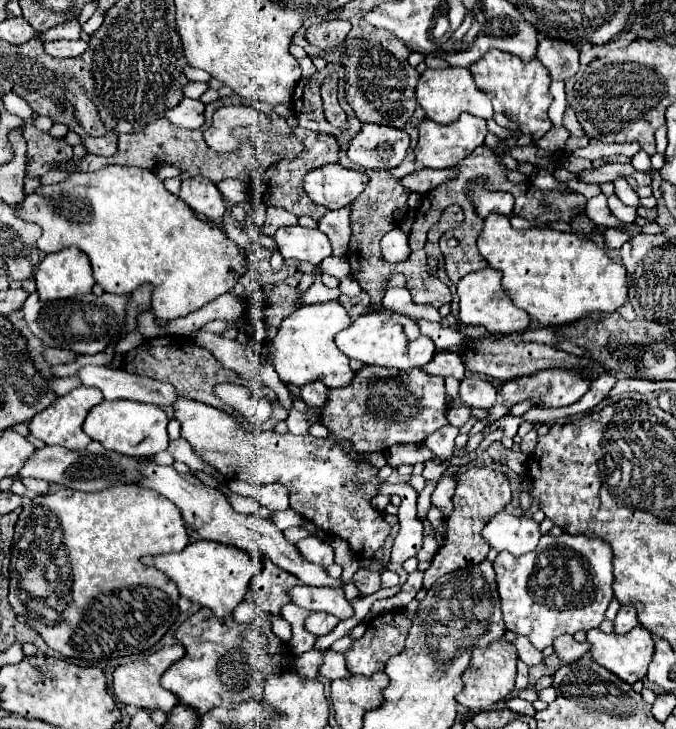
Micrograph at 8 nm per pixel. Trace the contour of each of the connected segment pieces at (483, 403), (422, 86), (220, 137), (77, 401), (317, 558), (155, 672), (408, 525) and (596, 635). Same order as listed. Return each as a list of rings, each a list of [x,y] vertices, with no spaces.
[[[464,378],[460,384],[460,398],[474,408],[492,408],[496,404],[496,388],[482,378]]]
[[[428,68],[426,72],[420,74],[418,86],[416,86],[416,100],[422,106],[422,110],[426,112],[426,118],[430,118],[438,124],[452,124],[464,112],[480,116],[484,120],[492,118],[492,114],[494,114],[492,96],[476,88],[476,84],[472,80],[472,72],[468,68],[446,68],[446,70]]]
[[[222,106],[214,112],[212,126],[204,132],[204,140],[218,152],[230,152],[236,148],[238,138],[232,134],[232,130],[244,126],[258,126],[264,134],[268,134],[270,118],[256,112],[252,106]]]
[[[80,386],[80,388],[72,390],[72,392],[68,392],[66,396],[56,398],[54,404],[50,404],[50,408],[38,412],[30,420],[30,424],[28,424],[30,426],[30,434],[34,438],[42,440],[44,444],[58,444],[58,446],[64,446],[64,448],[70,448],[70,450],[82,450],[82,448],[86,448],[92,442],[92,438],[82,430],[84,418],[90,412],[90,408],[94,408],[102,400],[104,398],[102,398],[102,392],[100,390]]]
[[[308,536],[308,538],[302,538],[298,544],[296,544],[302,552],[302,558],[304,560],[310,560],[314,564],[322,564],[324,568],[332,566],[334,564],[334,552],[332,552],[332,546],[316,536]]]
[[[174,644],[174,646],[168,646],[168,648],[160,648],[140,660],[134,660],[130,664],[122,664],[114,670],[114,682],[112,682],[112,688],[114,688],[114,694],[118,696],[118,700],[122,704],[130,704],[130,706],[136,706],[136,708],[146,708],[146,710],[152,710],[152,708],[160,708],[164,712],[170,712],[174,706],[176,706],[176,696],[168,690],[164,690],[160,686],[160,676],[176,662],[184,656],[184,646],[182,644]]]
[[[382,484],[378,494],[398,494],[401,504],[398,510],[400,532],[394,538],[394,548],[389,562],[403,564],[404,560],[418,554],[422,546],[422,522],[417,519],[418,494],[410,484]]]
[[[636,626],[634,630],[630,630],[628,634],[624,636],[618,636],[618,634],[604,634],[600,632],[600,629],[594,628],[587,633],[587,640],[592,644],[592,658],[608,668],[610,672],[614,672],[620,680],[628,682],[628,684],[634,684],[638,680],[642,680],[646,676],[646,670],[648,670],[648,664],[654,656],[654,638],[652,634],[642,628],[642,626]]]

